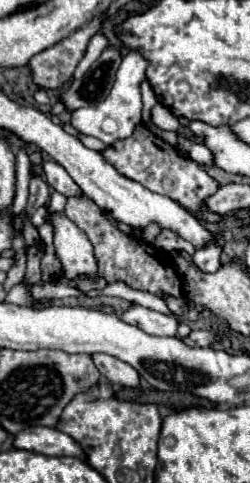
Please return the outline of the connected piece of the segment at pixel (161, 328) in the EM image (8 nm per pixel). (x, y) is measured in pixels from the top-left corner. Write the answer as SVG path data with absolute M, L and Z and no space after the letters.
M130 306L120 314L120 320L126 324L134 324L152 336L176 336L178 328L176 316L166 316L142 306Z

